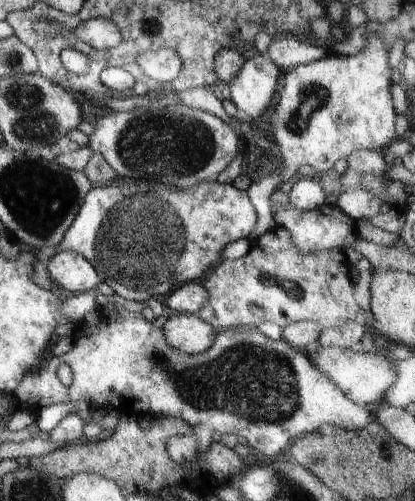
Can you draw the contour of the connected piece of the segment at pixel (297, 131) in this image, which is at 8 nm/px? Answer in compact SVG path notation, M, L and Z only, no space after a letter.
M369 34L367 36L367 42L365 42L365 48L359 52L359 54L355 54L355 56L339 56L339 54L329 54L329 56L323 56L321 60L315 60L315 62L311 62L311 64L303 64L303 66L297 66L295 70L289 70L289 72L283 72L283 78L281 78L281 86L279 86L279 92L277 92L277 104L273 106L273 112L271 112L271 120L269 120L269 124L271 124L271 134L267 136L271 142L275 142L279 148L281 148L281 164L285 166L285 174L283 174L283 178L287 178L287 176L293 176L295 172L297 172L297 168L299 166L303 166L303 164L307 164L307 166L311 166L313 170L315 170L315 174L319 174L319 172L331 172L333 170L333 164L339 160L339 158L349 158L355 150L373 150L373 152L379 152L379 150L383 150L385 146L391 146L395 140L397 140L397 134L393 132L393 118L395 118L395 108L393 108L393 100L391 100L391 92L389 92L389 88L391 88L391 80L389 80L389 74L391 74L391 70L387 68L387 50L385 50L385 44L383 44L383 40L381 40L381 36L377 36L377 34Z

